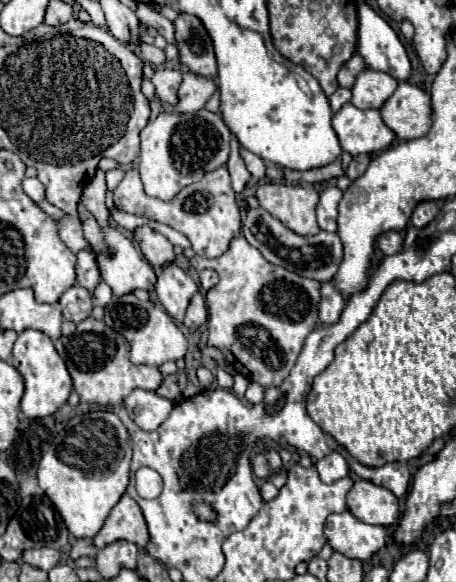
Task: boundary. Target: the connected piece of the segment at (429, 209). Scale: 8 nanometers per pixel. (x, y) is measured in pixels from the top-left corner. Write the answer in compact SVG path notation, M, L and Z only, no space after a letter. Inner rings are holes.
M422 200L420 204L416 204L410 222L412 222L416 228L422 228L422 226L426 226L428 222L432 222L438 212L440 212L440 208L438 208L438 204L436 204L434 200Z

